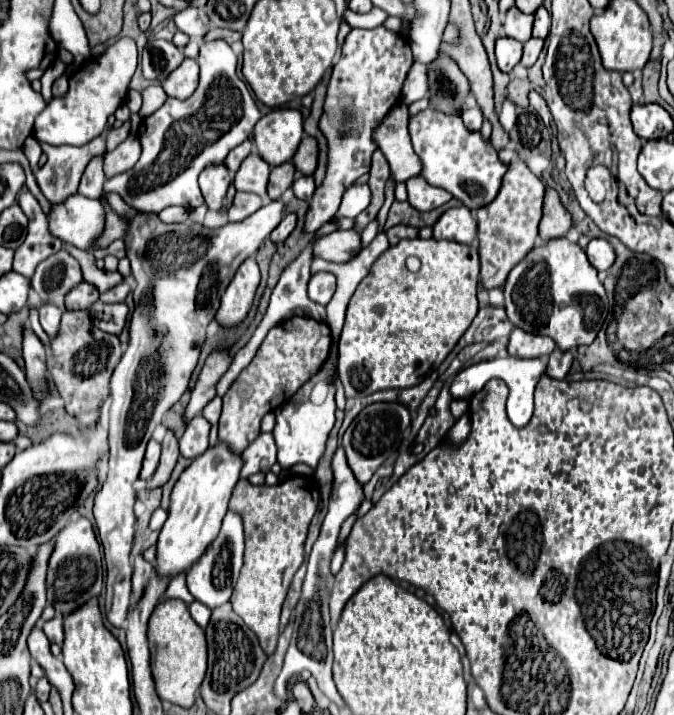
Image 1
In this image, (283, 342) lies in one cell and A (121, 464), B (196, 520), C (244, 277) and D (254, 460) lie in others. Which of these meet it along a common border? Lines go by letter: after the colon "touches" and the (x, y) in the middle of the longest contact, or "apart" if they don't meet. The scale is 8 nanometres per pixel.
A: apart
B: touches (229, 448)
C: apart
D: touches (252, 442)

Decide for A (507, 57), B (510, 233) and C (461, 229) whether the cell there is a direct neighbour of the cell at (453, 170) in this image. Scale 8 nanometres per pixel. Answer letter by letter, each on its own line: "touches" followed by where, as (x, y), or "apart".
A: apart
B: touches (500, 184)
C: touches (468, 208)

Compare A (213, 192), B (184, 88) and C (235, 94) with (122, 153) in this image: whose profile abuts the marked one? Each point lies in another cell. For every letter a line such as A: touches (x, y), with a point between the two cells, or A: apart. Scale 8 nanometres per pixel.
A: apart
B: apart
C: touches (134, 164)

